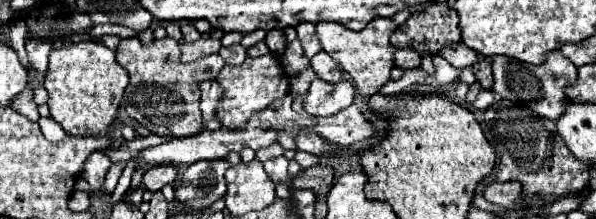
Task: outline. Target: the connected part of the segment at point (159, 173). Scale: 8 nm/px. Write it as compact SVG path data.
M162 164L162 166L154 166L154 168L148 168L144 172L144 178L142 178L142 184L146 190L150 192L156 192L160 188L164 188L166 184L172 184L176 180L176 168L172 164Z

